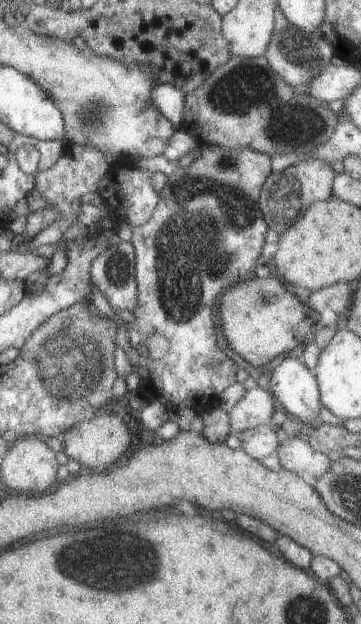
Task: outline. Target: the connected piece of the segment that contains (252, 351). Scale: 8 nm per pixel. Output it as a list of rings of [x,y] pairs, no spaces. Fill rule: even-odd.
[[[274,274],[266,276],[266,279],[246,279],[236,285],[232,285],[224,295],[220,295],[217,307],[218,325],[222,330],[222,336],[226,339],[228,347],[240,355],[246,363],[252,367],[264,365],[274,357],[279,357],[282,353],[288,353],[290,349],[296,347],[303,338],[298,333],[298,326],[305,321],[304,307],[298,301],[296,295],[288,293],[280,279],[274,279]]]

